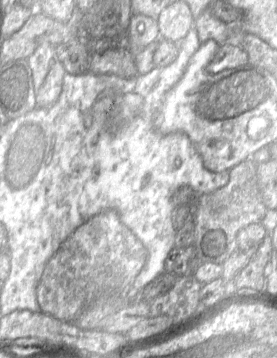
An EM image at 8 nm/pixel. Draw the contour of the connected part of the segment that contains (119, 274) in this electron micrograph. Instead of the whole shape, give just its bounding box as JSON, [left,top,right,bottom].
[36,211,147,322]

